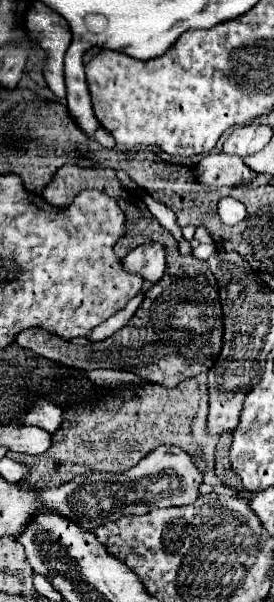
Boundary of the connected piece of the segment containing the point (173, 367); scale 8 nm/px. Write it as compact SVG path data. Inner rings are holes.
M65 164L55 172L49 186L45 186L43 198L53 206L69 206L73 198L87 188L109 194L117 200L121 208L125 208L127 234L113 248L117 256L125 256L129 250L147 242L159 242L165 248L167 272L163 276L163 282L155 282L145 292L145 298L133 318L107 340L77 346L73 342L65 342L63 338L45 334L45 330L29 328L17 336L17 344L67 368L123 370L167 388L173 388L181 380L213 368L217 354L223 348L223 312L219 300L219 286L207 262L197 260L191 254L181 256L177 250L177 240L153 218L143 198L123 190L115 176L115 170L111 168L81 168L77 164Z

